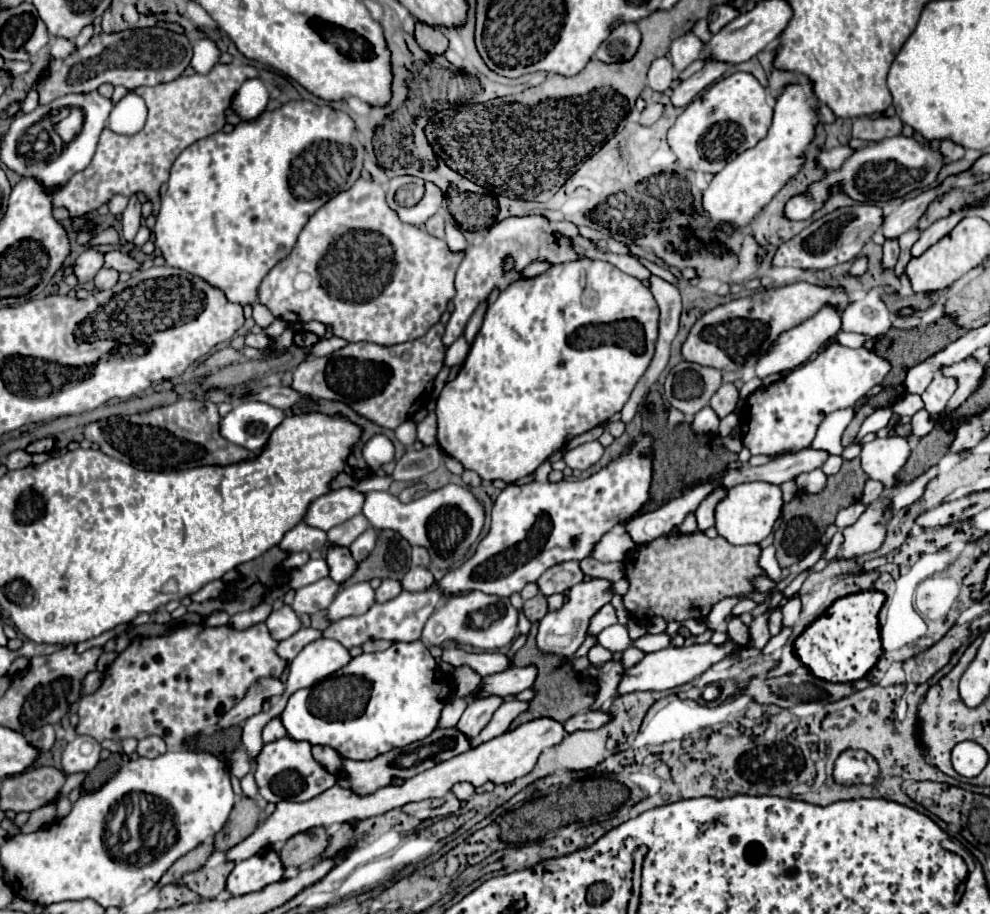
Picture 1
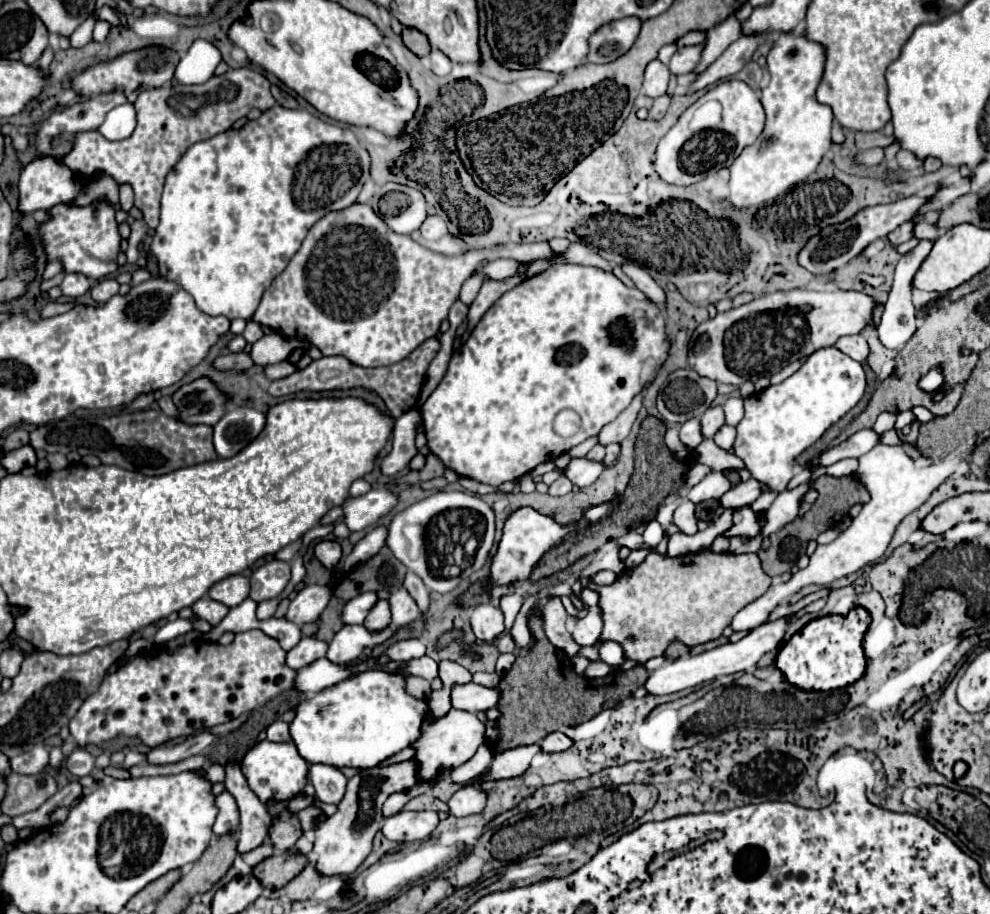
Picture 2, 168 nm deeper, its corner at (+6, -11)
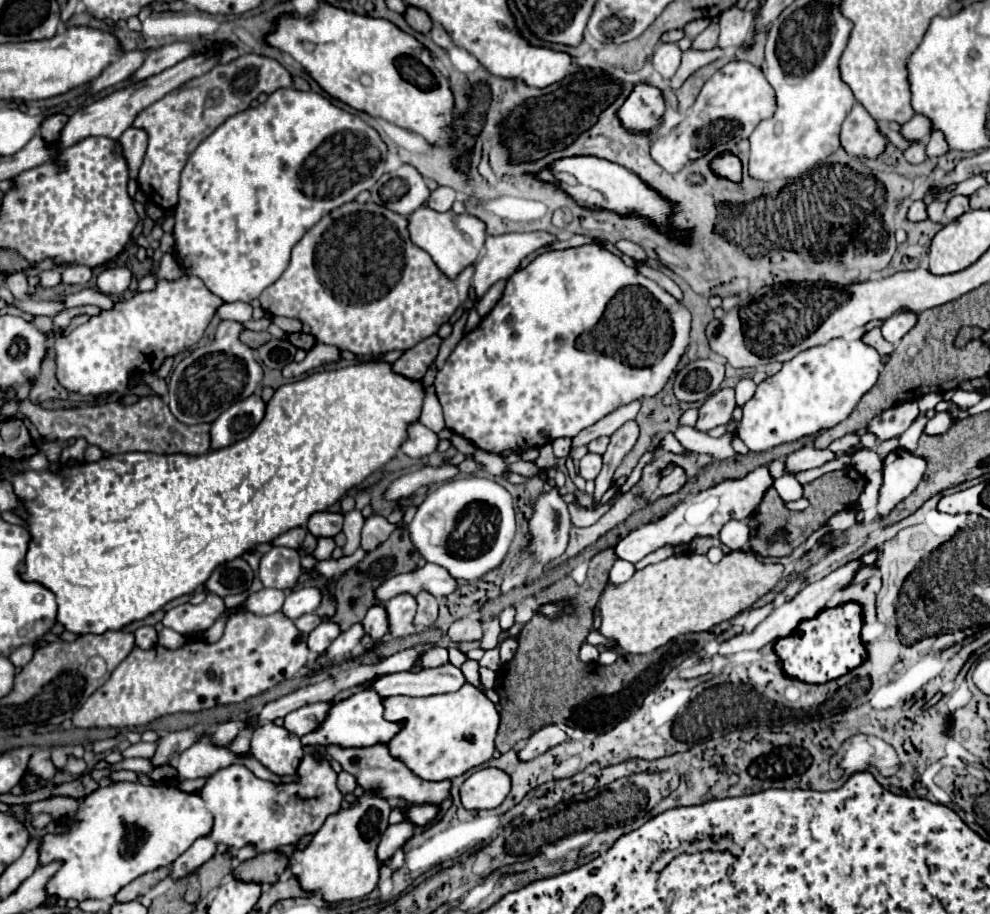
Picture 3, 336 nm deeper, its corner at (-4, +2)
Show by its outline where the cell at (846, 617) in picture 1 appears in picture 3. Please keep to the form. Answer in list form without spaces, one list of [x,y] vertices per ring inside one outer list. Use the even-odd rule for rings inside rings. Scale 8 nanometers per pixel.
[[[848,602],[836,608],[826,608],[816,618],[800,622],[790,636],[774,644],[774,650],[782,662],[784,672],[790,678],[808,684],[830,682],[858,668],[866,660],[866,648],[860,640],[860,628],[862,628],[862,608],[856,602]]]

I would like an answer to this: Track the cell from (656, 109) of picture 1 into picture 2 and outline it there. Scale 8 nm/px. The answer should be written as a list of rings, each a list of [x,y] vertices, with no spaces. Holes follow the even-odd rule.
[[[668,95],[658,97],[658,99],[654,101],[654,107],[650,109],[650,119],[652,119],[652,121],[660,121],[660,119],[666,115],[668,103],[670,103],[670,97],[668,97]]]

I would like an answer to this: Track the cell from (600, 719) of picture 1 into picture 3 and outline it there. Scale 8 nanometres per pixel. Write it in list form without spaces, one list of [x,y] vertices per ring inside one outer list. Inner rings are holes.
[[[556,724],[544,726],[544,728],[536,730],[536,732],[530,736],[528,744],[518,752],[518,760],[524,760],[524,762],[526,762],[526,760],[534,760],[536,756],[544,754],[548,748],[552,748],[552,746],[564,742],[564,740],[566,740],[566,734],[564,734]]]

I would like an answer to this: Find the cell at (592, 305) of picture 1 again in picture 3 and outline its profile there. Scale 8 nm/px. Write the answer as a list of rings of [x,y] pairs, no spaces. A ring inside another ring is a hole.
[[[598,244],[550,250],[508,278],[502,300],[476,330],[456,344],[436,374],[434,388],[444,408],[446,428],[472,440],[478,448],[494,454],[506,448],[514,452],[530,446],[540,448],[560,436],[576,436],[624,404],[656,396],[686,352],[688,334],[690,312],[654,280],[626,266],[620,256]],[[576,282],[586,282],[578,296]],[[626,288],[630,290],[628,306],[624,300],[622,312],[618,310],[616,318],[604,320],[610,300]]]

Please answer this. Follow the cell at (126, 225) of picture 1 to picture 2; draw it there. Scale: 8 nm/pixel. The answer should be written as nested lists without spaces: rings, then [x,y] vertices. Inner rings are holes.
[[[120,185],[120,205],[122,205],[122,211],[126,213],[134,207],[134,193],[130,185]]]

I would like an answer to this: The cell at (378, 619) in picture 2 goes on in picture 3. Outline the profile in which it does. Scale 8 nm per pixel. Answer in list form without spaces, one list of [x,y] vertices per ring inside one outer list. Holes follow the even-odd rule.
[[[374,606],[368,610],[366,618],[362,620],[364,632],[372,638],[372,640],[380,640],[386,632],[388,632],[388,624],[386,624],[386,612],[384,606]]]

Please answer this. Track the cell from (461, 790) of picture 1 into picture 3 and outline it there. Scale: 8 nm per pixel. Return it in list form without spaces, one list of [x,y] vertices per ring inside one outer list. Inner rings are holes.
[[[480,768],[462,784],[462,804],[468,810],[488,810],[502,804],[510,792],[510,776],[498,768]]]

